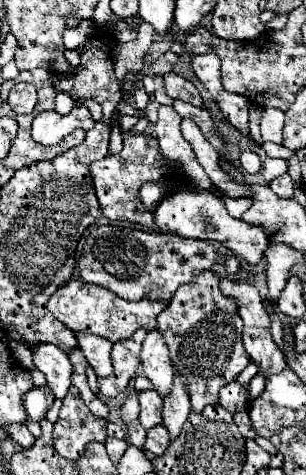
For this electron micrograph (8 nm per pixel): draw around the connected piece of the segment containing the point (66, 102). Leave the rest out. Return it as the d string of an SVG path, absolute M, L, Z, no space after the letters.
M59 92L57 98L55 98L55 110L59 114L67 114L71 108L73 108L73 100L65 92Z

